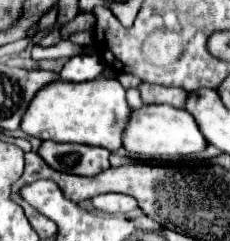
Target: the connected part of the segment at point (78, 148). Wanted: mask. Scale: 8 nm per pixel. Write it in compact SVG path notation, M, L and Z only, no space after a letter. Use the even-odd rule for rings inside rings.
M44 141L38 153L52 169L72 175L92 177L110 167L110 151L104 147Z

